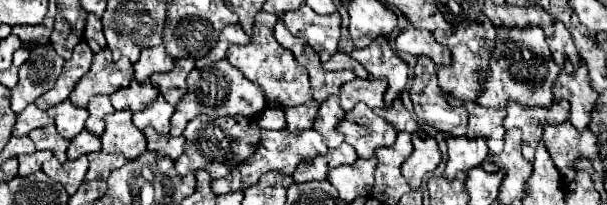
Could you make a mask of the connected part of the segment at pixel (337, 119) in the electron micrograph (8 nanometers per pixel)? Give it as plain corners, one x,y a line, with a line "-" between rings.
331,95
329,99
325,99
325,103
321,103
321,107
317,111
313,129
323,135
323,141
329,149
335,149
337,145
343,143
341,133
337,131
337,125
341,123
343,115
345,115
345,111
341,109
337,95

